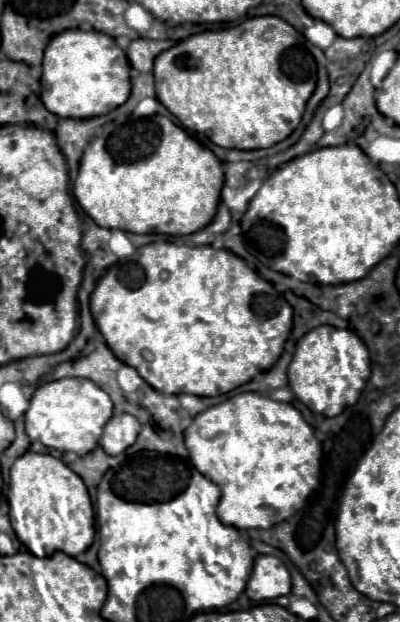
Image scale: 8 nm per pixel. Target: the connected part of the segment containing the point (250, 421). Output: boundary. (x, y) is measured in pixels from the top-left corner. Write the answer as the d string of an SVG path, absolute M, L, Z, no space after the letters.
M255 391L239 393L225 403L199 413L185 429L185 445L195 469L221 487L223 495L217 517L235 529L269 529L289 519L305 505L311 491L319 485L321 443L315 439L313 427L291 403L279 403Z

